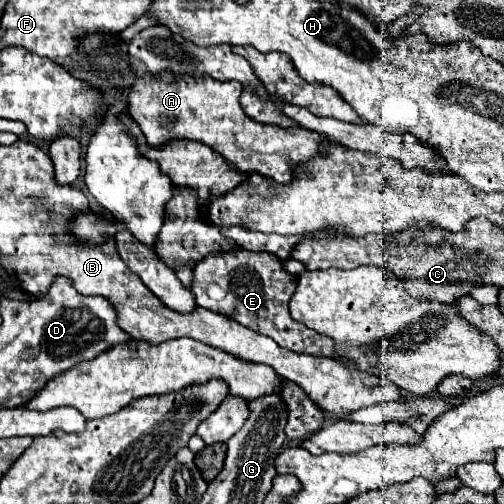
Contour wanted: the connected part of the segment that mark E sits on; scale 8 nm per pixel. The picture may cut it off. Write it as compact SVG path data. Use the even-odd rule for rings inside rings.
M242 246L228 250L228 254L208 254L194 268L192 292L198 306L226 314L250 330L268 334L282 348L336 360L336 344L332 338L300 326L288 314L288 298L296 292L296 278L284 270L282 260L274 258L274 254L248 252Z

